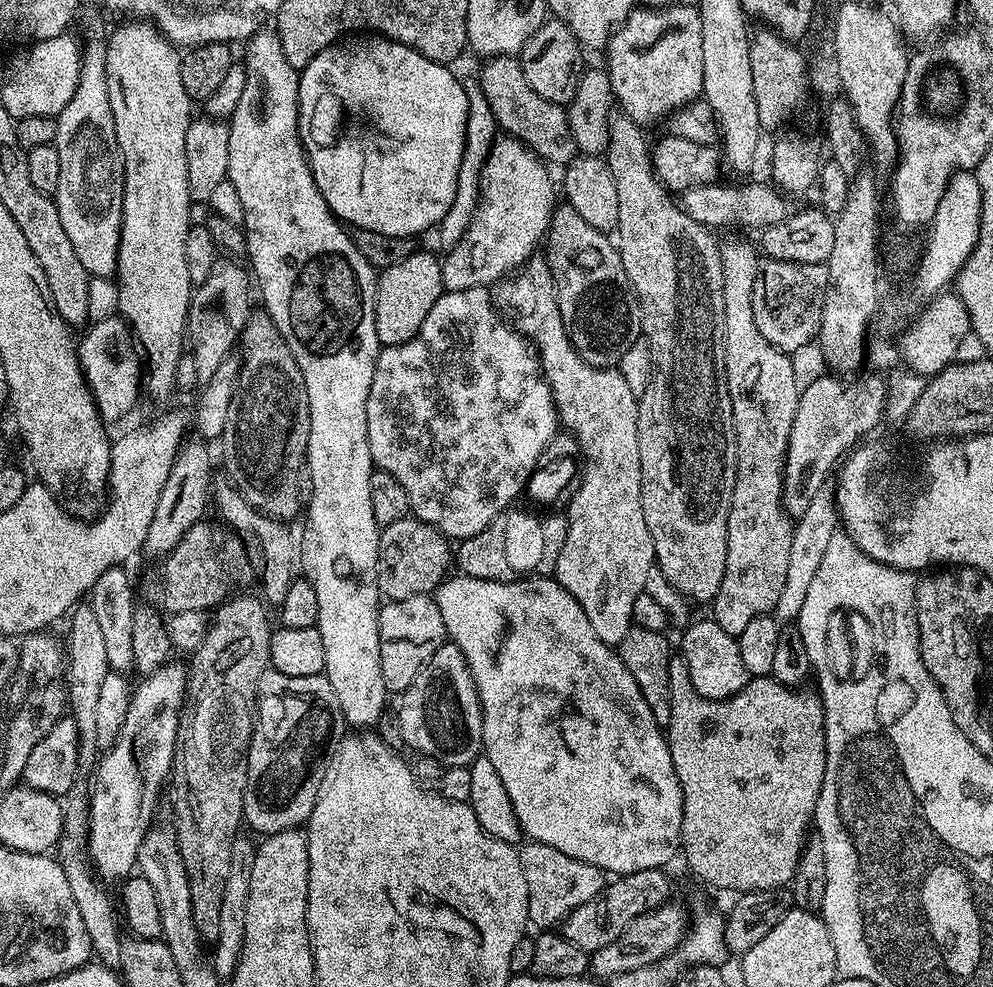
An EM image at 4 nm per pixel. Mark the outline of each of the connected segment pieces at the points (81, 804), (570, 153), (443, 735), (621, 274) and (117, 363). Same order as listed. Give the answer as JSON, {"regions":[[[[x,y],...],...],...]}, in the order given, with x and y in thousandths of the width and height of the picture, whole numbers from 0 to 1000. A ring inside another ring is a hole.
{"regions":[[[[83,792],[77,793],[64,807],[62,815],[64,820],[63,845],[60,847],[60,854],[58,856],[58,870],[66,886],[67,894],[70,897],[70,904],[75,907],[80,925],[83,927],[83,934],[87,937],[87,944],[91,947],[94,968],[105,977],[106,980],[117,983],[120,982],[122,977],[123,947],[121,948],[119,944],[120,935],[118,927],[116,930],[113,926],[113,914],[99,896],[101,894],[98,892],[88,863],[89,809],[91,802],[88,795],[84,794]]],[[[497,57],[486,62],[481,74],[485,95],[493,103],[501,127],[511,137],[531,146],[545,162],[571,168],[580,161],[582,151],[578,140],[572,135],[572,114],[558,103],[550,103],[546,95],[538,95],[524,70],[520,57]]],[[[454,650],[448,652],[439,660],[437,667],[433,667],[433,671],[421,683],[421,687],[416,691],[410,699],[405,702],[403,713],[403,734],[401,734],[401,741],[407,746],[407,754],[410,757],[420,758],[420,763],[442,770],[448,776],[471,776],[480,766],[487,762],[487,716],[483,714],[483,700],[479,698],[479,688],[475,685],[474,678],[471,677],[471,669],[467,666],[461,653]]],[[[571,205],[557,215],[550,240],[550,262],[560,283],[562,312],[570,338],[585,363],[599,373],[623,370],[627,360],[647,340],[645,303],[626,270],[623,250],[612,242]]],[[[114,318],[95,328],[79,344],[81,373],[85,376],[85,383],[89,387],[89,394],[93,397],[102,425],[112,428],[123,425],[136,411],[141,393],[143,397],[143,365],[140,360],[133,361],[135,337],[120,319]]]]}

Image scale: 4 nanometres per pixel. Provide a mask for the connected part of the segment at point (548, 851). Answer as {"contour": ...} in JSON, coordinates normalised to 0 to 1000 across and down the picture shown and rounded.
{"contour":[[[532,853],[523,860],[523,865],[532,899],[532,931],[537,937],[541,936],[541,941],[559,941],[576,923],[586,918],[586,914],[594,914],[594,910],[601,908],[609,898],[610,888],[604,880],[594,877],[594,873],[582,873],[582,869],[574,869],[574,865],[558,861],[558,857]]]}

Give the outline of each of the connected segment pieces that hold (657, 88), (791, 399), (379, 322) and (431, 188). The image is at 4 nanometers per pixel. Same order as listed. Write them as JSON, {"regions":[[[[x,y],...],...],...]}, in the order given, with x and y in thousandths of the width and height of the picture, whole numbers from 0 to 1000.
{"regions":[[[[677,2],[671,8],[641,7],[611,43],[610,72],[616,84],[619,104],[628,108],[625,109],[627,117],[633,118],[639,126],[654,128],[653,126],[659,125],[664,118],[672,119],[680,114],[681,110],[689,109],[709,96],[705,9],[693,4]]],[[[745,243],[742,247],[730,246],[725,253],[729,275],[729,378],[741,437],[741,487],[733,522],[731,582],[727,582],[727,594],[716,609],[715,624],[731,642],[742,646],[759,626],[772,624],[780,617],[791,593],[800,527],[785,518],[784,482],[808,394],[802,390],[799,362],[771,347],[759,326],[759,282],[767,259],[757,247]]],[[[420,253],[413,261],[405,261],[398,270],[386,273],[379,281],[379,309],[377,310],[377,334],[388,353],[413,347],[425,334],[429,318],[437,311],[437,306],[446,300],[449,293],[445,286],[445,263],[435,255]]],[[[363,34],[358,39],[333,45],[324,51],[302,73],[302,116],[308,120],[308,133],[305,135],[306,152],[310,156],[310,167],[314,170],[316,184],[328,201],[338,222],[355,232],[377,233],[381,237],[422,240],[422,235],[430,231],[438,232],[443,222],[453,213],[461,191],[462,169],[467,159],[467,137],[469,136],[469,95],[464,78],[455,74],[454,68],[437,63],[407,45],[390,40],[382,34]]]]}

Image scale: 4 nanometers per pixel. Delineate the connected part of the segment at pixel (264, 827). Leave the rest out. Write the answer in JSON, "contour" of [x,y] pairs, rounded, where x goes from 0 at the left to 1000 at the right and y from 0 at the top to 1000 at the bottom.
{"contour":[[[277,679],[267,681],[262,689],[258,738],[250,761],[250,795],[246,805],[249,838],[251,835],[261,845],[302,839],[316,821],[324,788],[347,742],[340,703],[336,703],[329,685],[296,687]]]}

